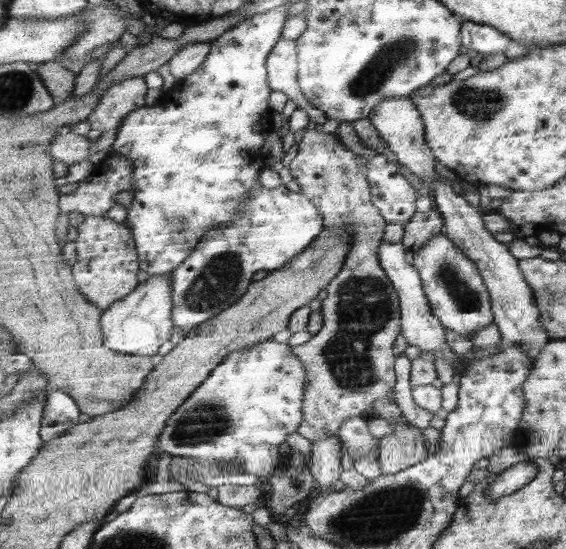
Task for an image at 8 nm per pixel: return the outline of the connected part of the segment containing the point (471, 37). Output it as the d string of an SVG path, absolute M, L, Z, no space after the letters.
M462 20L461 45L466 49L473 49L481 54L499 54L508 52L508 48L515 45L512 36L506 35L491 25L479 24L471 20Z

